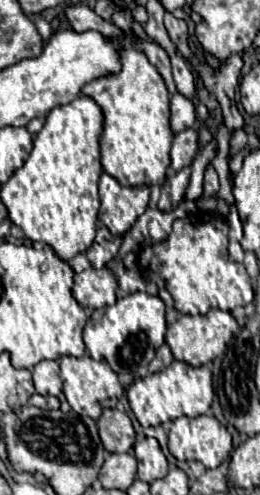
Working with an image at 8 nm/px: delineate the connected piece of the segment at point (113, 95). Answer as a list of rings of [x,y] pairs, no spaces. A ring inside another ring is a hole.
[[[125,48],[121,60],[123,68],[119,74],[103,76],[83,88],[83,94],[93,98],[105,114],[101,164],[121,186],[161,186],[171,164],[169,150],[173,142],[173,130],[169,126],[169,92],[161,74],[143,52]]]

